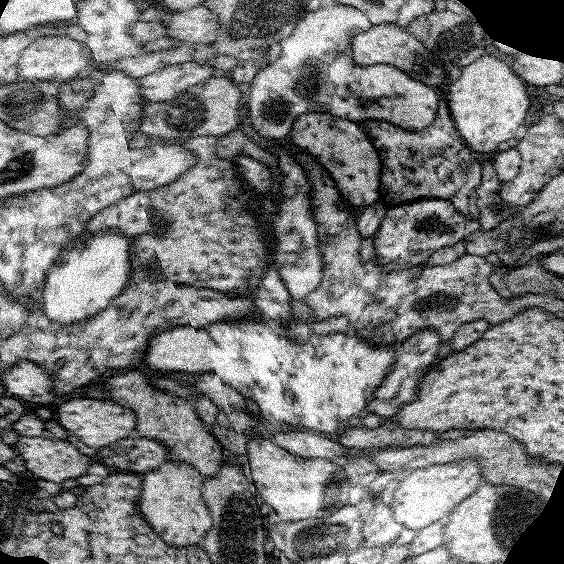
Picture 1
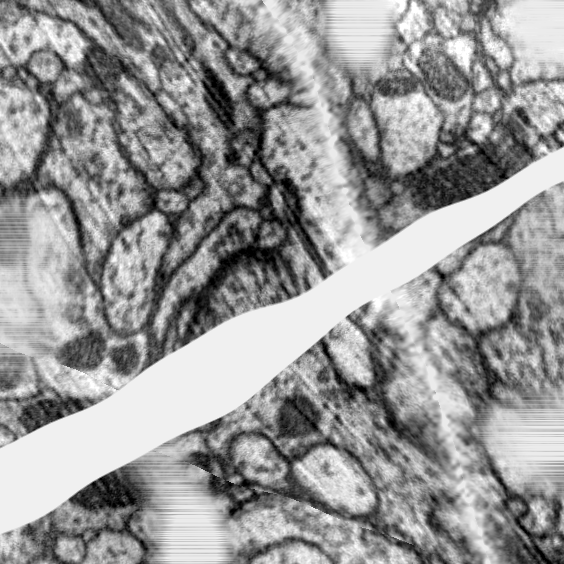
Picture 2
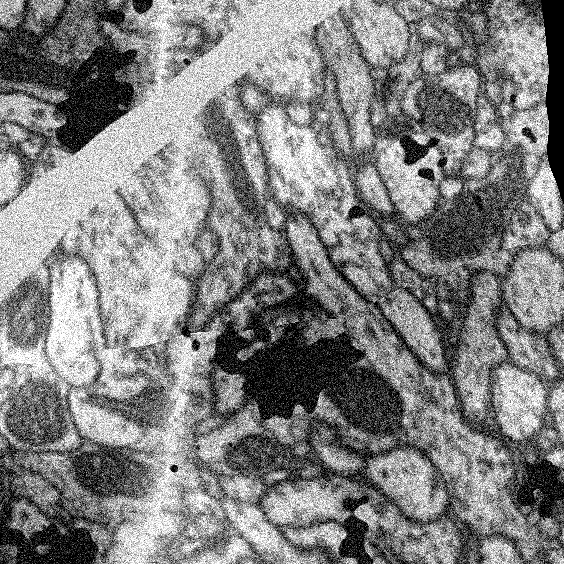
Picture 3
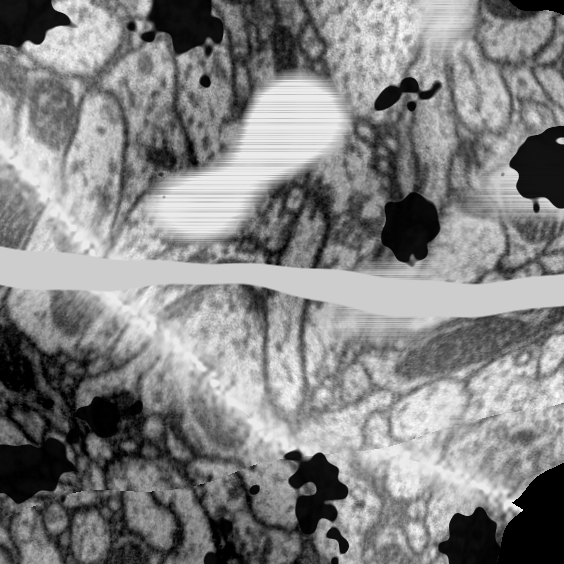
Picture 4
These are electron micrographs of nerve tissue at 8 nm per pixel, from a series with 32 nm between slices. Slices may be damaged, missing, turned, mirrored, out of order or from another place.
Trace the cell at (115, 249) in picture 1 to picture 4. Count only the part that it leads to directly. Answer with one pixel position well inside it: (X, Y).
(280, 499)

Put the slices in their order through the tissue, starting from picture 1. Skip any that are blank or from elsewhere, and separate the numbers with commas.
1, 2, 3, 4

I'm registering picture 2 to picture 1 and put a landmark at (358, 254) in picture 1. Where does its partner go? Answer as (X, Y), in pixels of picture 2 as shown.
(204, 192)

